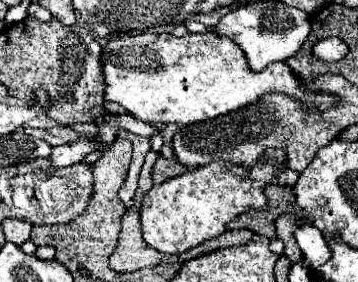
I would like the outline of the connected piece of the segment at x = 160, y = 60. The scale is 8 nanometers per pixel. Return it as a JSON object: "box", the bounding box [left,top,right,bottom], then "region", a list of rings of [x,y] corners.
{"box":[100,32,338,124],"region":[[[214,32],[188,34],[184,38],[168,34],[112,38],[102,48],[100,62],[106,82],[104,100],[122,106],[130,116],[142,122],[194,124],[228,114],[268,92],[294,96],[304,108],[326,110],[338,102],[336,96],[304,90],[296,74],[292,74],[284,62],[274,62],[262,72],[248,70],[242,50],[232,40],[220,38]]]}

